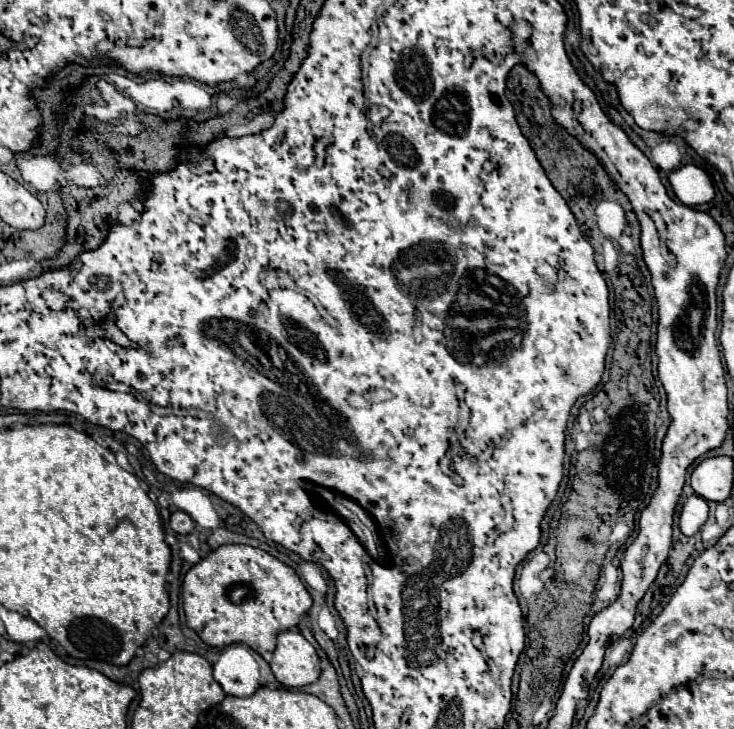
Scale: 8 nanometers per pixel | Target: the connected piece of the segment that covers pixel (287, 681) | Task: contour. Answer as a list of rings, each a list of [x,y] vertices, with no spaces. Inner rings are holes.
[[[287,630],[277,636],[271,670],[275,678],[287,688],[313,684],[321,674],[315,648],[297,630]]]

